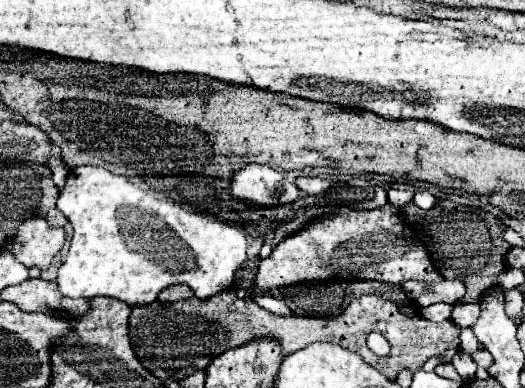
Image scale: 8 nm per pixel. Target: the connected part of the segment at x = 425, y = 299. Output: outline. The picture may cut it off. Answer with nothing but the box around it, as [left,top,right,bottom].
[416,281,466,308]

